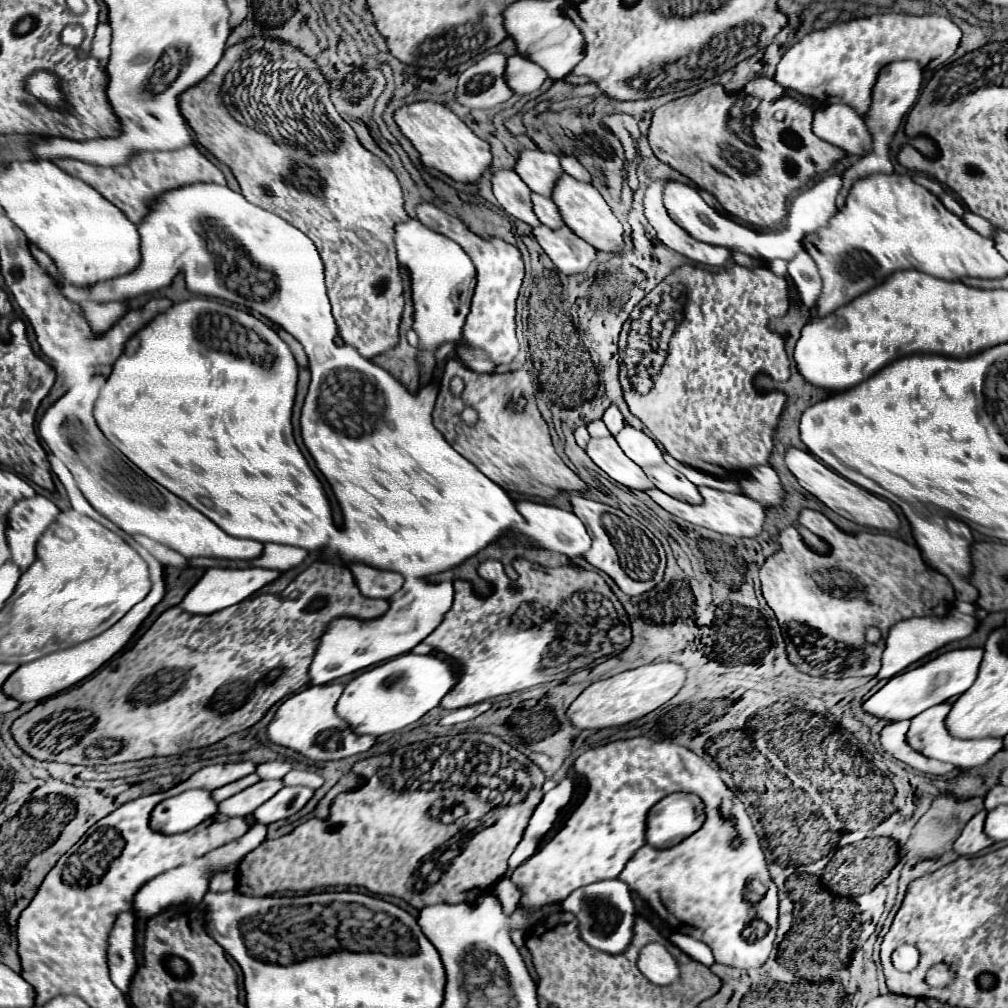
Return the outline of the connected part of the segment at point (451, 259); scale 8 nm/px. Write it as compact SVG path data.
M409 219L395 227L397 259L409 269L413 289L413 331L419 337L417 371L419 375L431 375L435 369L435 351L439 345L461 339L461 329L469 313L469 303L475 289L475 269L469 255L441 233L431 231L419 219Z

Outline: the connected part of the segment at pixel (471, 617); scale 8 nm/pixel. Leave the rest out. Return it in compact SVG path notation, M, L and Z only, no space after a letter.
M487 559L485 563L479 565L477 575L481 581L455 581L455 601L451 611L445 615L443 623L425 639L429 645L435 649L443 651L451 659L459 661L461 665L461 677L457 685L441 699L441 707L445 709L459 709L467 705L475 705L499 695L509 695L539 683L547 683L549 677L543 673L543 657L549 653L549 643L557 637L557 623L555 623L555 609L557 603L565 597L569 597L569 589L565 589L565 583L555 581L551 577L551 569L545 569L541 565L535 565L533 573L533 563L529 561L527 571L517 571L519 579L513 583L503 569L501 561Z

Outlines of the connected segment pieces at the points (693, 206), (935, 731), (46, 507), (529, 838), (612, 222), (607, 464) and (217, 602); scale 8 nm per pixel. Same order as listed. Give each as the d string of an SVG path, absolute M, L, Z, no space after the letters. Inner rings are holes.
M669 181L663 191L663 201L669 211L669 217L681 225L685 231L689 231L691 237L709 243L709 245L721 245L727 247L729 251L739 251L739 223L733 221L731 217L719 213L711 205L707 205L699 193L699 187L681 183L681 181Z
M939 703L931 709L925 709L923 713L919 713L917 717L911 719L911 727L907 733L907 743L921 755L931 757L931 759L939 759L939 761L949 761L959 769L971 769L971 767L979 767L983 763L987 763L997 751L1003 749L1003 741L999 737L987 737L987 739L957 739L953 735L949 735L947 727L945 727L945 717L951 709L951 703Z
M33 497L19 501L9 511L7 543L13 555L13 563L25 571L35 561L35 545L39 535L57 519L59 509L47 497Z
M565 777L555 789L551 789L543 795L541 803L537 805L537 809L531 815L531 821L523 833L521 843L509 857L511 871L515 867L519 867L523 861L527 861L537 851L543 835L553 827L553 821L557 819L559 811L571 801L571 797L573 797L573 779L571 777Z
M563 173L553 189L553 201L559 207L565 225L575 235L579 235L589 245L593 245L597 251L615 253L615 251L623 249L623 225L619 223L619 219L611 211L611 207L605 203L601 193L591 183L577 181L577 179L569 177L567 173Z
M601 437L601 439L591 439L585 447L587 455L593 459L597 467L607 471L607 475L629 487L629 489L639 489L645 491L653 487L653 483L645 477L643 469L639 465L633 465L625 453L621 453L621 447L617 445L615 437Z
M213 567L207 569L205 575L197 581L197 585L185 595L185 599L181 601L181 609L193 615L211 615L215 611L221 611L225 607L237 605L243 599L247 599L249 595L253 595L255 591L259 591L261 587L265 587L267 583L275 581L281 573L277 573L275 569L261 569L261 567L247 567L247 569L221 569L221 567Z

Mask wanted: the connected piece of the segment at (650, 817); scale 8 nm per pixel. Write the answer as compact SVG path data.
M671 793L647 813L647 845L667 849L695 833L705 821L703 801L693 793Z

